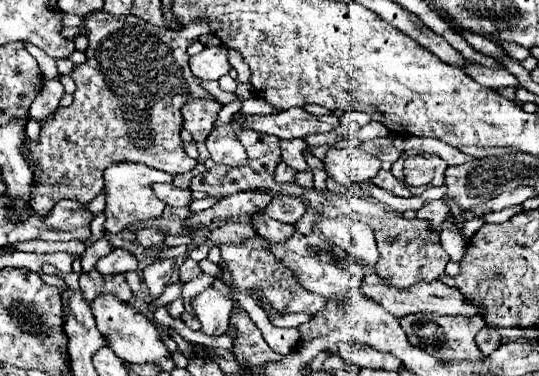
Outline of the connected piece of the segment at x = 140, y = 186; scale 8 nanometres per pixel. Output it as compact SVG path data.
M113 164L105 170L105 230L109 232L121 232L129 228L135 222L145 222L151 218L159 218L163 214L165 202L157 200L153 194L153 184L155 182L169 182L173 176L165 174L161 170L153 170L143 164Z

